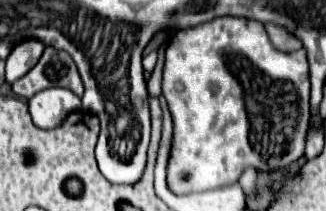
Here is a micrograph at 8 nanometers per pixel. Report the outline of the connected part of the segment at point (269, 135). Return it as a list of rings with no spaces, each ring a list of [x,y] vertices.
[[[220,17],[178,31],[166,47],[162,95],[174,119],[168,187],[176,195],[236,183],[246,167],[286,169],[304,155],[310,121],[306,51],[278,51],[258,21]]]

